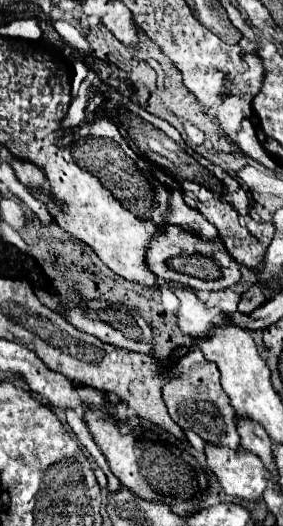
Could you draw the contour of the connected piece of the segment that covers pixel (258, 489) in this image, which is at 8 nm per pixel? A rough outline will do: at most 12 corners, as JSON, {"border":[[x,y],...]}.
{"border":[[206,445],[208,469],[230,497],[262,499],[256,455]]}

